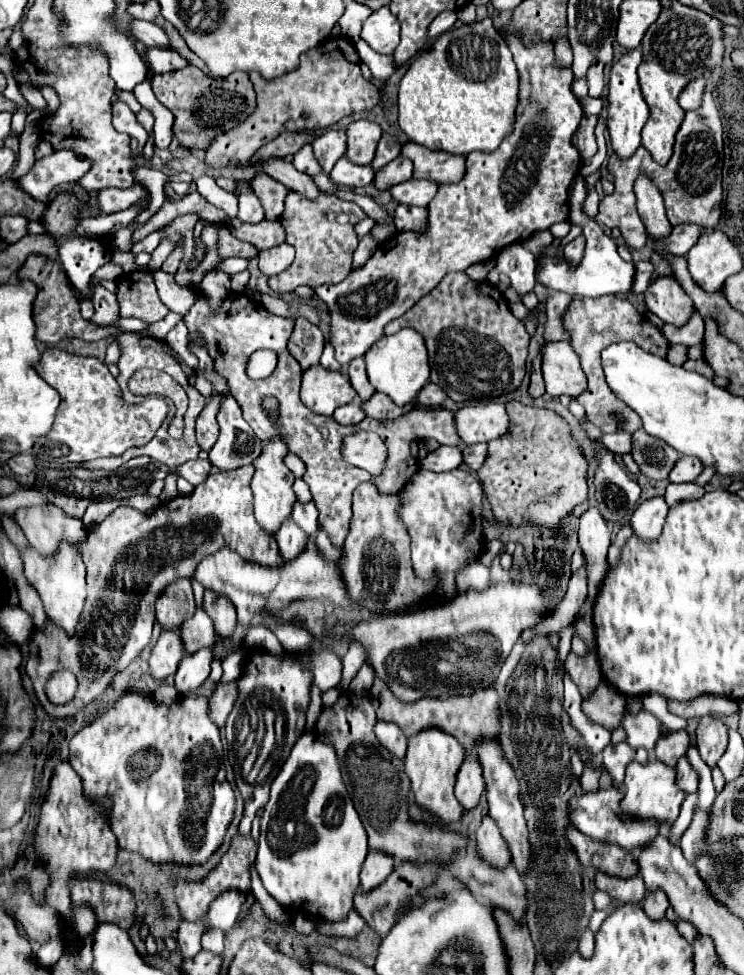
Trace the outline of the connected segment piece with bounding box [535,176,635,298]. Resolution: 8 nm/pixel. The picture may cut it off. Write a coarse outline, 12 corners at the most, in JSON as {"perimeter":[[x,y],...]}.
{"perimeter":[[585,180],[570,189],[569,220],[583,228],[583,260],[573,266],[555,246],[535,278],[569,296],[625,296],[635,266],[581,210]]}

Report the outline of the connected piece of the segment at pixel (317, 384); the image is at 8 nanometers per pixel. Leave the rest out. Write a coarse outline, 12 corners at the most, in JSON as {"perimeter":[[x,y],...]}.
{"perimeter":[[309,366],[301,400],[317,414],[353,402],[343,372]]}

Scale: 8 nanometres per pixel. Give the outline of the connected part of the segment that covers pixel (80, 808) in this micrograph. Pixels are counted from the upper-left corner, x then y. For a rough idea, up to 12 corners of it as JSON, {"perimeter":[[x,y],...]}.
{"perimeter":[[59,762],[41,806],[35,846],[47,862],[45,902],[81,938],[93,910],[71,912],[69,876],[111,870],[112,801],[87,798]]}

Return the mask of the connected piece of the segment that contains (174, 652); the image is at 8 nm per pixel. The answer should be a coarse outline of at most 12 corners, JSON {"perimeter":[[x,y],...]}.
{"perimeter":[[175,630],[161,632],[151,650],[149,674],[165,680],[175,674],[183,644]]}

